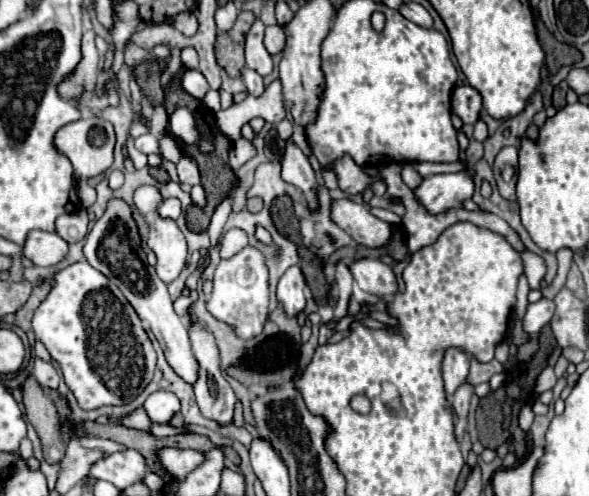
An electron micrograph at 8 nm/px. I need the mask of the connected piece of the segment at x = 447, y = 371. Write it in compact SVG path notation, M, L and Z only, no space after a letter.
M448 349L442 363L444 387L448 395L454 395L454 391L468 379L468 371L470 371L470 359L458 349Z

